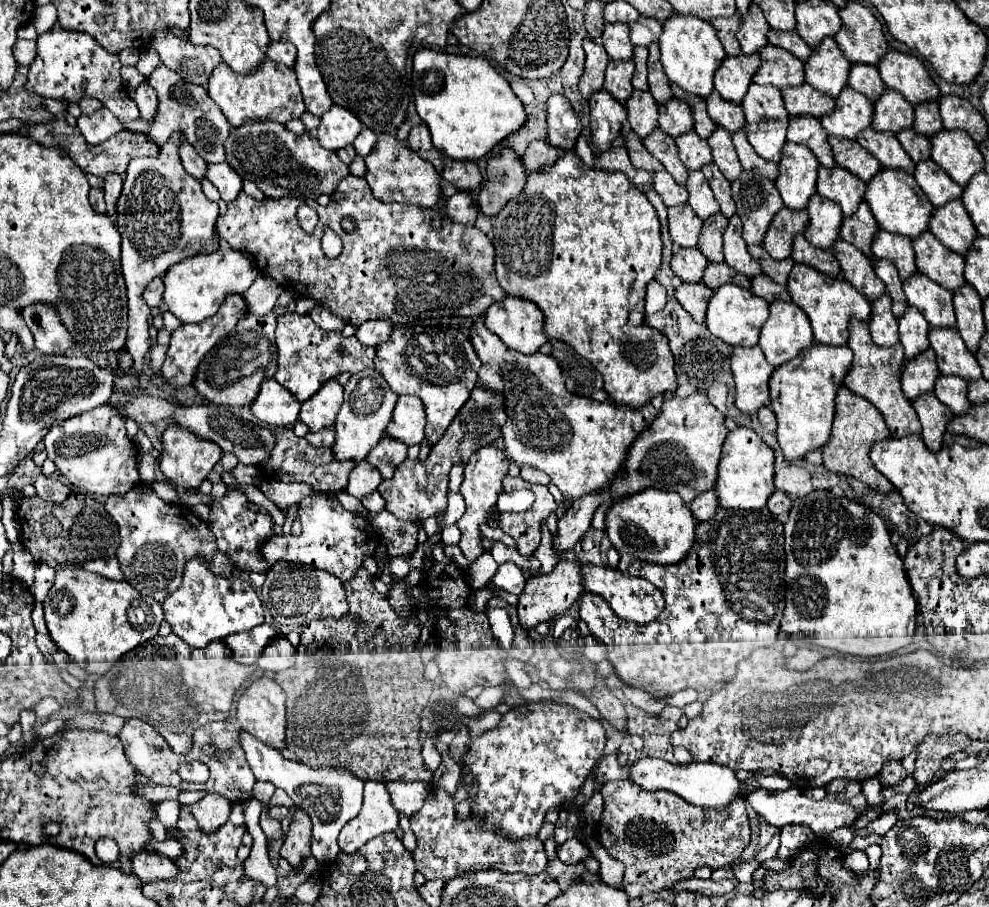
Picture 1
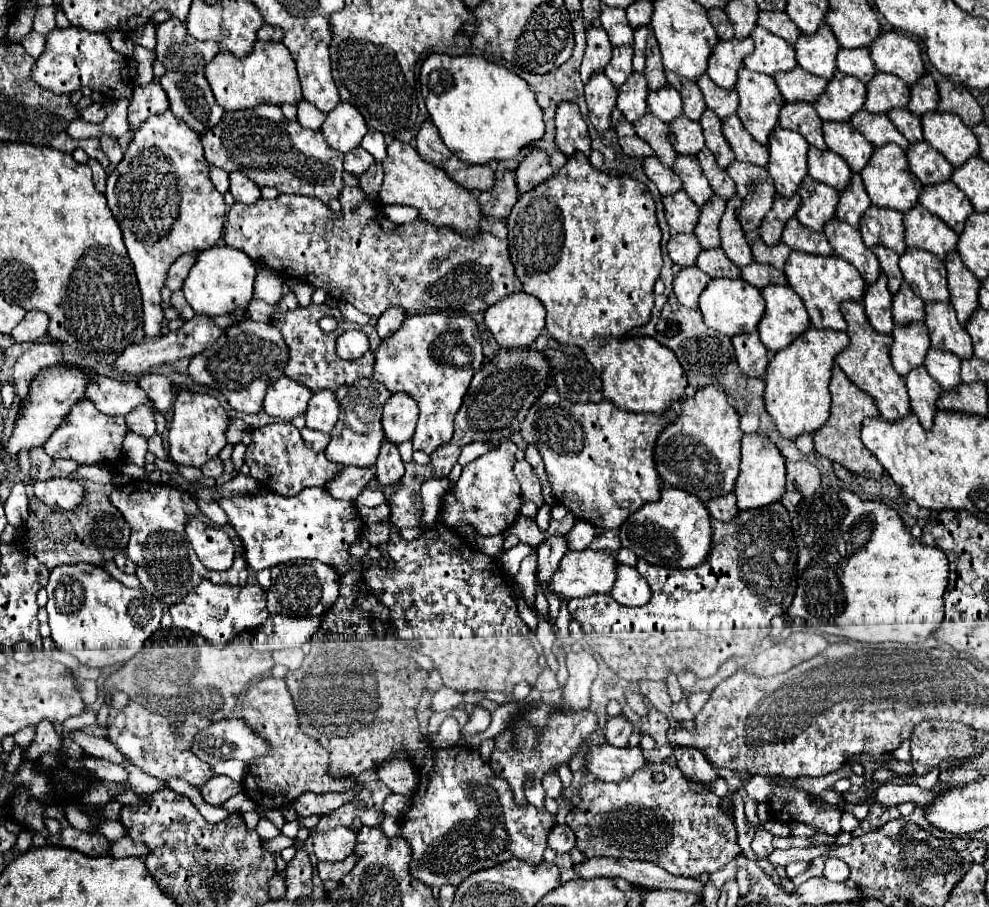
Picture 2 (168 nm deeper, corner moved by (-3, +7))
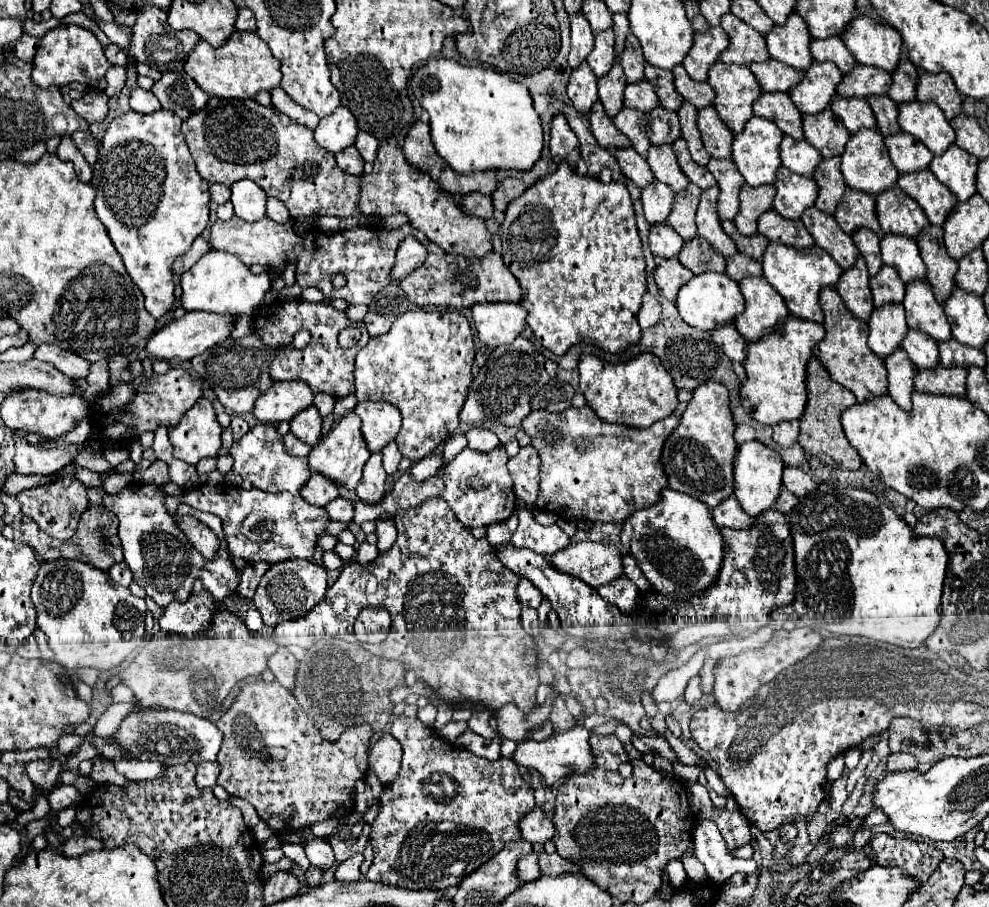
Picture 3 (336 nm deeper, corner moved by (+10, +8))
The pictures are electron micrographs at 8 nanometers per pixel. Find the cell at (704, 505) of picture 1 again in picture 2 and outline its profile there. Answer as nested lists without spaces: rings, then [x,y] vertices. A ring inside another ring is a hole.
[[[733,492],[727,496],[719,496],[719,498],[709,500],[707,508],[709,508],[709,514],[721,522],[731,522],[731,518],[735,518],[735,514],[739,514],[737,498]]]

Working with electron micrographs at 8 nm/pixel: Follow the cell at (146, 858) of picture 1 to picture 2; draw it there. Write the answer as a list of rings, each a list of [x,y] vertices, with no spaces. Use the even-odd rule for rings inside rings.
[[[123,836],[123,838],[119,838],[119,840],[115,840],[115,842],[111,844],[109,856],[113,856],[113,858],[139,856],[139,858],[143,858],[143,856],[147,856],[147,846],[141,846],[139,842],[135,842],[135,840]]]

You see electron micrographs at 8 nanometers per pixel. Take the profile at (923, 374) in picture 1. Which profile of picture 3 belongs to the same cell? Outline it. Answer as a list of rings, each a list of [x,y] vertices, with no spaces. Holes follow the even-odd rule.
[[[886,305],[882,309],[874,309],[868,327],[870,327],[868,347],[880,359],[890,357],[896,349],[900,349],[900,345],[908,333],[904,307],[902,305]]]

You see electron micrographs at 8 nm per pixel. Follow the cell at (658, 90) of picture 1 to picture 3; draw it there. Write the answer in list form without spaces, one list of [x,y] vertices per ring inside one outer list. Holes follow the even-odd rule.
[[[632,33],[626,37],[626,49],[622,53],[620,63],[624,67],[628,83],[638,83],[638,81],[644,79],[644,63],[646,61],[644,61],[644,55],[642,55],[640,41]]]

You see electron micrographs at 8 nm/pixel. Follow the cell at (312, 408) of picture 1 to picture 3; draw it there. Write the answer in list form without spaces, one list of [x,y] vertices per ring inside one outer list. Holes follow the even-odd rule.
[[[314,405],[302,409],[292,421],[290,421],[290,431],[306,441],[308,445],[316,445],[320,439],[320,431],[322,431],[322,417],[318,413],[318,409]]]

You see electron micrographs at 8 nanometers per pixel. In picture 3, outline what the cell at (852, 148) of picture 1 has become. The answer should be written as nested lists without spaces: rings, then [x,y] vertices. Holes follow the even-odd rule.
[[[824,109],[818,115],[804,115],[802,125],[806,141],[814,145],[824,159],[844,153],[850,131],[842,125],[842,121],[838,121],[838,117],[834,117],[830,109]]]

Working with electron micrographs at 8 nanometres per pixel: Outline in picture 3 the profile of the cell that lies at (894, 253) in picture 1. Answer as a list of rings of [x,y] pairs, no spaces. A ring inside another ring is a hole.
[[[846,189],[846,197],[842,197],[838,203],[834,219],[848,235],[862,227],[874,231],[878,237],[884,235],[876,215],[876,201],[874,197],[866,197],[866,193],[854,193],[852,189]]]

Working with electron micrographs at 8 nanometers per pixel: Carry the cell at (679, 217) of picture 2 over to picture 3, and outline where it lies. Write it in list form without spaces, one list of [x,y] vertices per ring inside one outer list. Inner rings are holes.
[[[656,181],[642,189],[642,205],[644,205],[644,217],[650,225],[666,223],[670,209],[674,205],[674,191],[670,191],[664,183]]]

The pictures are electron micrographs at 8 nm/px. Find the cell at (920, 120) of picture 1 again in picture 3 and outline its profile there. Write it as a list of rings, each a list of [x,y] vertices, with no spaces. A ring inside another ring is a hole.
[[[902,57],[898,69],[892,73],[892,87],[888,97],[892,101],[900,103],[910,103],[916,101],[916,85],[918,85],[918,69],[912,65],[908,57]]]

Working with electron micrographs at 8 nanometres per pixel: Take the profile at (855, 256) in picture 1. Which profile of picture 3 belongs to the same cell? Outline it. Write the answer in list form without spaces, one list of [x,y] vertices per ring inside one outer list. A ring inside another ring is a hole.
[[[810,207],[802,215],[802,223],[806,225],[808,233],[814,237],[816,245],[822,247],[824,251],[828,251],[844,271],[854,267],[860,253],[858,253],[852,237],[840,229],[840,225],[836,223],[836,219],[832,215]]]

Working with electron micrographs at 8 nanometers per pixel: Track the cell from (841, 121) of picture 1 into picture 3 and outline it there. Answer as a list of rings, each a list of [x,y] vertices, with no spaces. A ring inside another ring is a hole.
[[[814,61],[802,83],[790,91],[790,97],[802,115],[816,115],[830,105],[840,81],[842,73],[834,63]]]

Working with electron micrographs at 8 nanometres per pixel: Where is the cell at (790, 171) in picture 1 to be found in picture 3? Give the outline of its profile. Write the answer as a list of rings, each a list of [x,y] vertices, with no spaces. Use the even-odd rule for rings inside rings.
[[[752,117],[744,125],[744,131],[734,137],[734,145],[732,145],[734,155],[732,155],[732,159],[734,159],[738,171],[744,175],[744,179],[750,187],[770,185],[770,183],[776,181],[776,173],[782,165],[782,159],[780,159],[782,139],[784,139],[784,133],[772,121],[766,121],[762,117]]]

